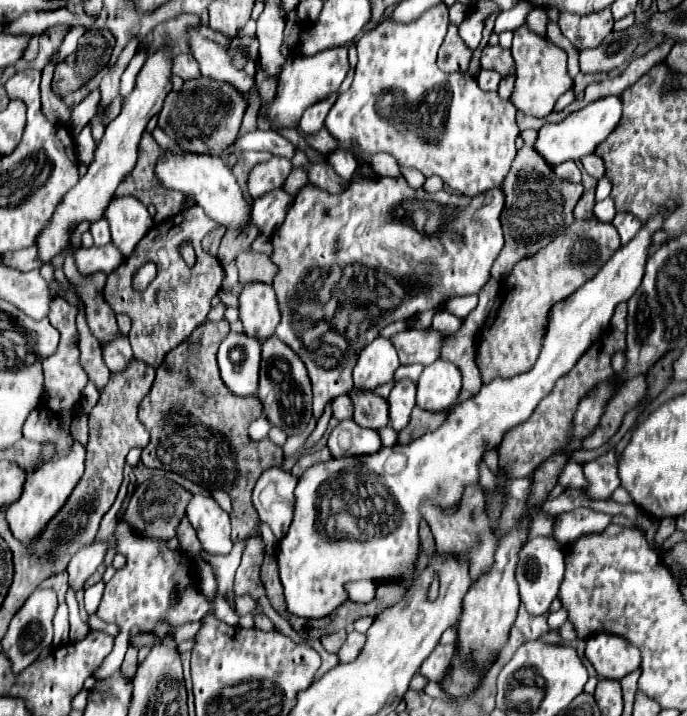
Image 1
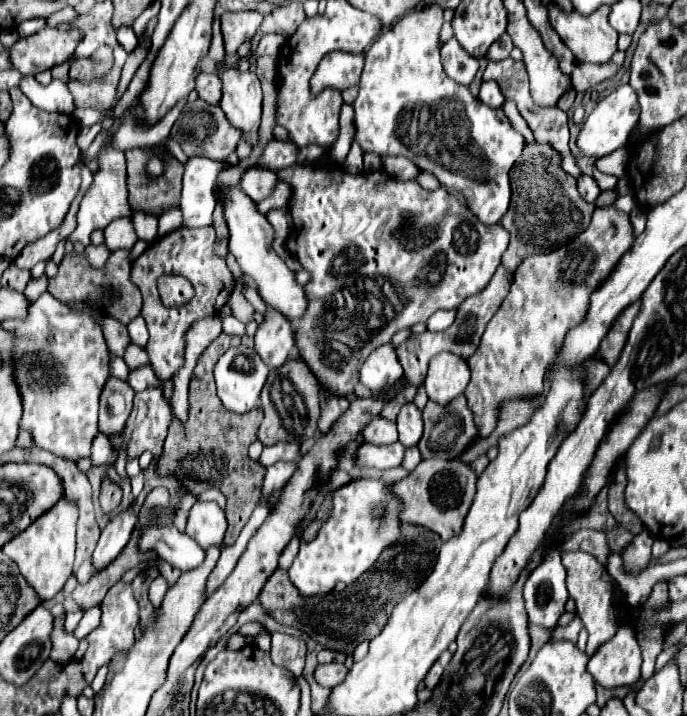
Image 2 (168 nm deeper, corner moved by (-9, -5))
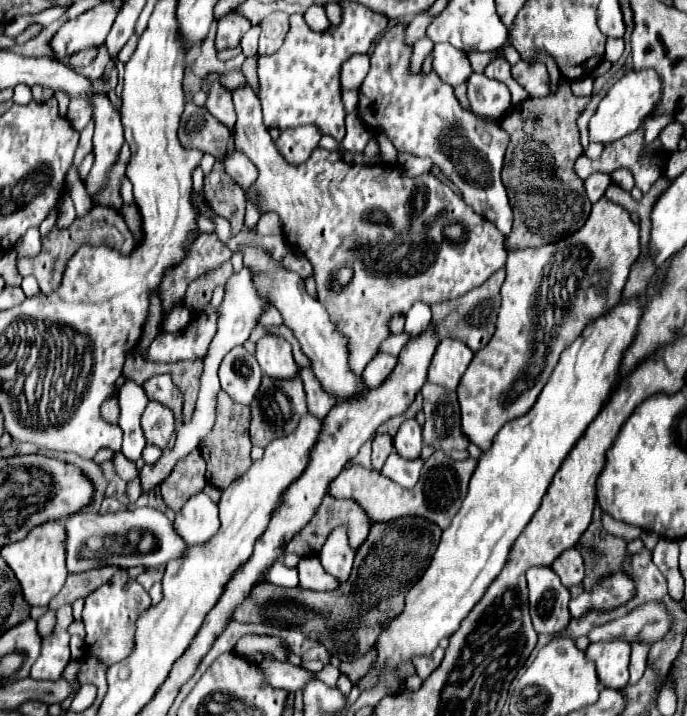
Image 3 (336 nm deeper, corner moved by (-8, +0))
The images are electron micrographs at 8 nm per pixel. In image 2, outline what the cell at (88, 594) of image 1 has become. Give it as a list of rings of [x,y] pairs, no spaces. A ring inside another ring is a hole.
[[[101,606],[87,608],[85,614],[83,614],[83,618],[81,618],[81,622],[79,622],[79,626],[75,628],[73,634],[75,634],[79,640],[85,638],[91,630],[95,630],[95,628],[99,626],[99,620],[101,620]]]

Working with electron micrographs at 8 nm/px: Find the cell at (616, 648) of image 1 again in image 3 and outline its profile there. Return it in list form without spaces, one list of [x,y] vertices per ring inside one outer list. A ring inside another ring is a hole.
[[[598,641],[586,649],[586,657],[596,663],[598,679],[604,687],[624,689],[628,685],[630,645],[626,641]]]

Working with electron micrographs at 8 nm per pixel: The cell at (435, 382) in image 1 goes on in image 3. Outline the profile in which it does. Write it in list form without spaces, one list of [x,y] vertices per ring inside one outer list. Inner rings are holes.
[[[442,339],[430,363],[428,381],[446,389],[456,389],[472,361],[472,351],[458,339]]]

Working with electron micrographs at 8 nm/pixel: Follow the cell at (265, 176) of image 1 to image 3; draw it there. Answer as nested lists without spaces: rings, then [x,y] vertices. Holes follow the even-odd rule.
[[[238,149],[226,153],[222,163],[226,175],[230,175],[236,181],[236,185],[240,185],[242,189],[248,189],[254,183],[254,177],[258,177],[258,169],[254,169],[254,163]]]

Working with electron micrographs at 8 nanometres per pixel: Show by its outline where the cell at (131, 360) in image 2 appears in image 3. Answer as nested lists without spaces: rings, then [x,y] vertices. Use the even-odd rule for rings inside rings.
[[[208,303],[206,307],[194,311],[190,323],[178,333],[164,333],[156,337],[148,349],[148,359],[162,363],[202,359],[206,355],[206,345],[210,343],[210,337],[214,337],[214,321],[216,313]]]

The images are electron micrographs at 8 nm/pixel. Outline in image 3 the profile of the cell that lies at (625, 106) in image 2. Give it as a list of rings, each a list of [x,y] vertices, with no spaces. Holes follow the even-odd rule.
[[[640,69],[626,73],[612,85],[612,89],[600,101],[594,117],[590,119],[590,141],[606,145],[636,131],[654,113],[660,99],[662,99],[662,79],[654,69]]]

